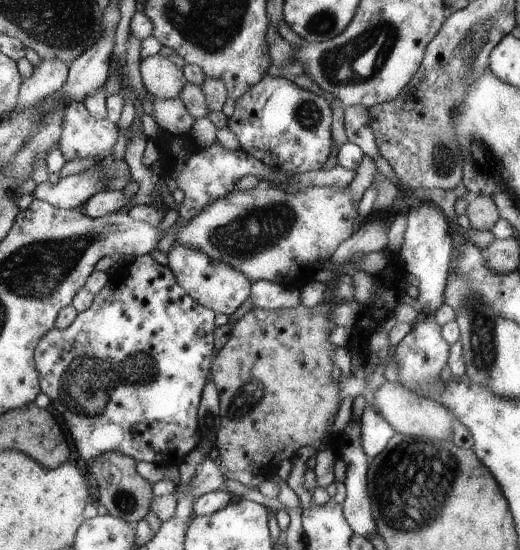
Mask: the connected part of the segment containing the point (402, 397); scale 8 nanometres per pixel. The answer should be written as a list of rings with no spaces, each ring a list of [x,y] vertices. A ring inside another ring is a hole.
[[[384,381],[382,386],[378,387],[374,394],[374,406],[378,408],[378,412],[388,420],[388,424],[394,428],[396,433],[402,433],[406,436],[414,436],[421,438],[430,438],[430,440],[452,440],[452,413],[443,404],[430,400],[426,397],[418,396],[414,392],[410,392],[408,387],[404,388],[402,384],[392,384],[392,382]]]

